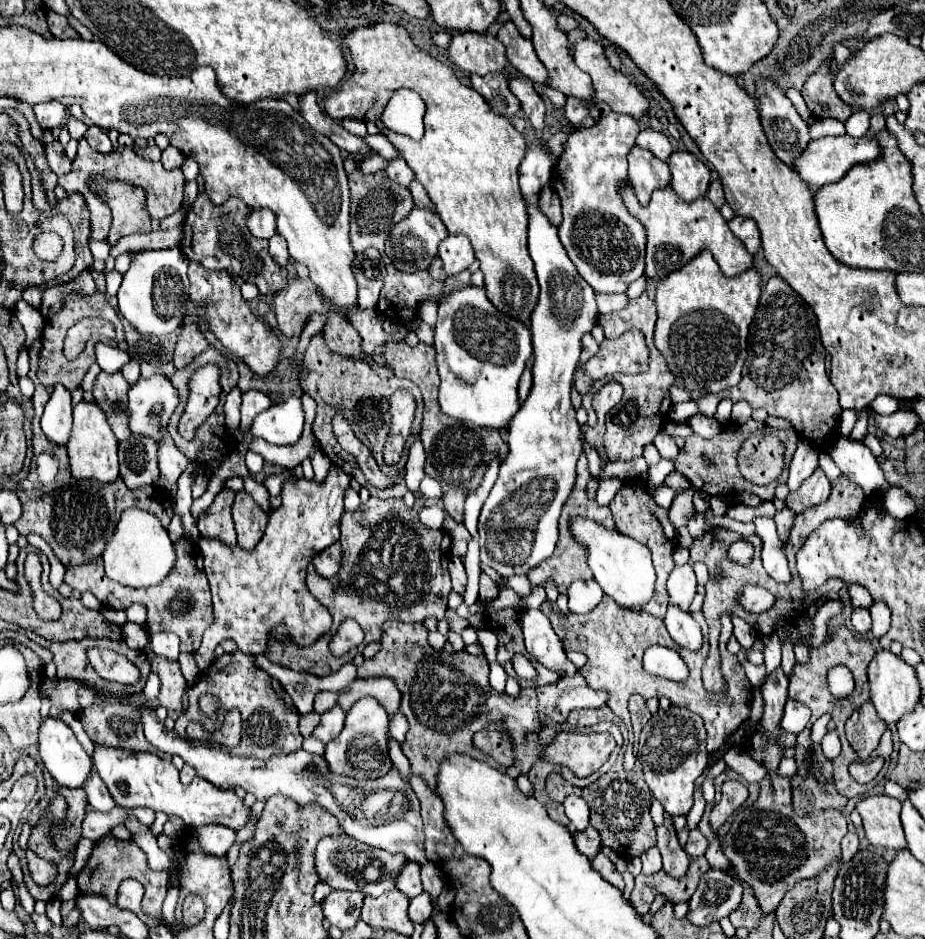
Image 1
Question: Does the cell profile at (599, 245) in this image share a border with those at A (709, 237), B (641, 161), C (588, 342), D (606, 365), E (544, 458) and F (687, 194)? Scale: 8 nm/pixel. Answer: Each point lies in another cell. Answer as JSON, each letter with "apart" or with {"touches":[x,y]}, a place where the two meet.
{"A":{"touches":[636,219]},"B":{"touches":[627,161]},"C":"apart","D":"apart","E":{"touches":[573,263]},"F":"apart"}

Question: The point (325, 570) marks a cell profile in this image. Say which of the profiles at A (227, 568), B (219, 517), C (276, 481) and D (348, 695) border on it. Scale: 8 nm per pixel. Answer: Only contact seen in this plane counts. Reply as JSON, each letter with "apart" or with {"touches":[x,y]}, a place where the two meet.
{"A":{"touches":[323,550]},"B":"apart","C":"apart","D":"apart"}

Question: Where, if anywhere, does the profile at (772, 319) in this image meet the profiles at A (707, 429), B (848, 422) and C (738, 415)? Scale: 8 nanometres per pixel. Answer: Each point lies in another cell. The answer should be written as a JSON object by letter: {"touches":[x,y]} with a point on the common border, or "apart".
{"A":{"touches":[705,414]},"B":{"touches":[838,421]},"C":{"touches":[746,401]}}

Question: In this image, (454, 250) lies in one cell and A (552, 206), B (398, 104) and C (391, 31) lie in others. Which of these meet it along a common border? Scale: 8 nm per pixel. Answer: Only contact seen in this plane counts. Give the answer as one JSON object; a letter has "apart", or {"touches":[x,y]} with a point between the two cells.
{"A":"apart","B":"apart","C":{"touches":[469,241]}}

